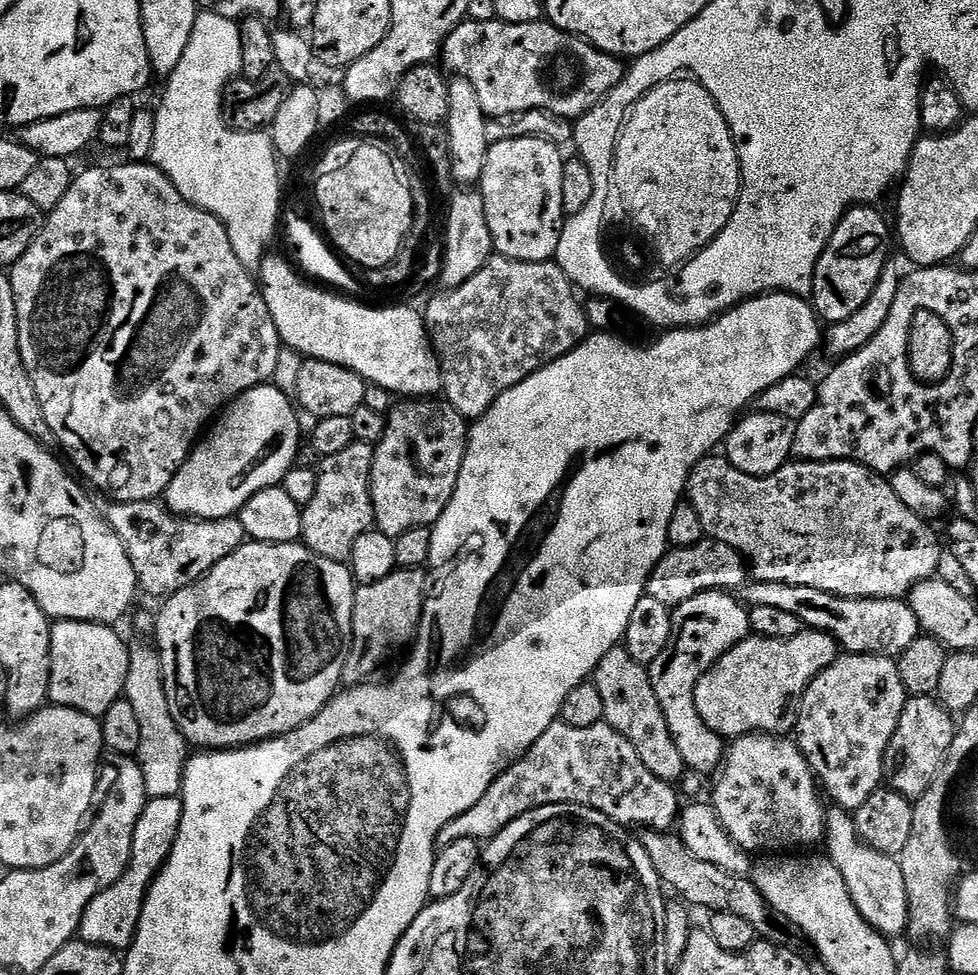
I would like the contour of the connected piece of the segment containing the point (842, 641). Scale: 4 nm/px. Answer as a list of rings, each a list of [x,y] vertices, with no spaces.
[[[774,582],[749,583],[743,589],[742,596],[752,608],[775,606],[777,610],[787,610],[802,621],[805,629],[829,632],[845,653],[857,656],[898,658],[922,635],[918,618],[914,618],[914,610],[904,598],[846,598],[822,590],[810,590],[806,586]]]

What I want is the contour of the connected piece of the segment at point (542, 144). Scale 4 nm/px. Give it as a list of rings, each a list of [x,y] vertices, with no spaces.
[[[538,136],[512,137],[488,145],[478,191],[486,206],[492,246],[499,255],[522,262],[542,262],[555,257],[566,219],[562,206],[565,159],[559,147]]]

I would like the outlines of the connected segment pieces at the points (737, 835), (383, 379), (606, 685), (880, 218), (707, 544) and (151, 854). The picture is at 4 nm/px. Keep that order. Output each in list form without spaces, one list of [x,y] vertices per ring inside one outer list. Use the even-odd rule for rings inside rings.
[[[780,734],[735,737],[727,745],[726,759],[716,778],[710,803],[743,852],[784,854],[789,850],[812,850],[823,841],[826,804],[795,739]]]
[[[269,254],[264,257],[264,267],[258,273],[260,291],[266,298],[266,306],[270,306],[270,318],[274,318],[274,326],[278,326],[280,343],[285,349],[299,352],[301,357],[310,360],[346,366],[368,384],[382,386],[387,392],[400,398],[432,398],[443,389],[440,363],[436,353],[432,351],[428,328],[424,325],[424,317],[419,311],[415,312],[412,308],[367,308],[364,304],[355,304],[352,298],[345,298],[335,291],[325,290],[309,282],[289,264],[282,257]]]
[[[617,646],[609,650],[602,662],[598,662],[594,682],[598,686],[598,694],[602,694],[604,723],[622,734],[622,738],[638,750],[638,758],[642,758],[646,770],[650,770],[654,778],[670,785],[679,782],[686,771],[684,759],[674,743],[674,734],[670,734],[670,726],[666,726],[666,714],[662,714],[662,706],[658,706],[651,671],[645,665],[634,662],[627,648]]]
[[[853,206],[844,215],[842,222],[838,222],[822,258],[818,258],[818,266],[814,270],[812,279],[810,303],[816,309],[817,317],[825,325],[846,322],[846,318],[850,318],[850,314],[858,314],[858,310],[862,310],[862,306],[866,306],[866,298],[870,298],[870,294],[874,294],[876,283],[884,273],[885,266],[890,263],[888,251],[891,250],[892,244],[894,248],[894,232],[889,221],[888,224],[884,221],[884,216],[878,209],[879,207],[876,206]]]
[[[705,539],[694,546],[685,548],[669,547],[663,558],[654,566],[648,579],[646,594],[658,602],[666,602],[673,610],[682,602],[690,602],[703,592],[743,589],[750,580],[750,568],[743,556],[734,550],[734,546],[726,546],[726,542]]]
[[[179,795],[149,799],[142,818],[138,818],[138,830],[134,830],[136,845],[126,866],[126,874],[122,874],[122,878],[118,878],[114,886],[102,890],[102,894],[98,894],[98,898],[94,898],[90,906],[86,906],[80,919],[79,939],[103,948],[131,948],[133,940],[136,939],[138,922],[142,918],[142,906],[148,897],[148,888],[168,860],[178,838],[183,813],[184,801]]]

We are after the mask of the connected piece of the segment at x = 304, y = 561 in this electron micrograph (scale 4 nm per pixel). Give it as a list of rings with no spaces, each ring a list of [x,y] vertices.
[[[246,542],[238,550],[234,550],[234,554],[230,554],[230,558],[222,558],[222,562],[218,562],[218,566],[214,566],[200,579],[195,580],[190,586],[186,586],[182,590],[175,592],[173,596],[167,597],[163,601],[164,604],[160,608],[160,612],[155,613],[156,627],[154,629],[154,647],[160,654],[161,670],[164,673],[164,684],[166,698],[169,699],[170,713],[176,720],[177,726],[181,733],[185,736],[189,745],[195,746],[200,750],[223,750],[226,748],[239,748],[249,744],[258,744],[262,740],[273,740],[275,736],[285,736],[287,732],[292,732],[296,728],[301,728],[308,720],[312,720],[325,706],[333,696],[337,695],[338,689],[341,687],[343,678],[343,667],[346,666],[348,651],[352,646],[352,619],[354,618],[355,594],[358,585],[352,578],[352,569],[347,563],[339,564],[330,558],[322,558],[318,554],[314,554],[302,542],[295,544],[258,544],[255,542]]]

